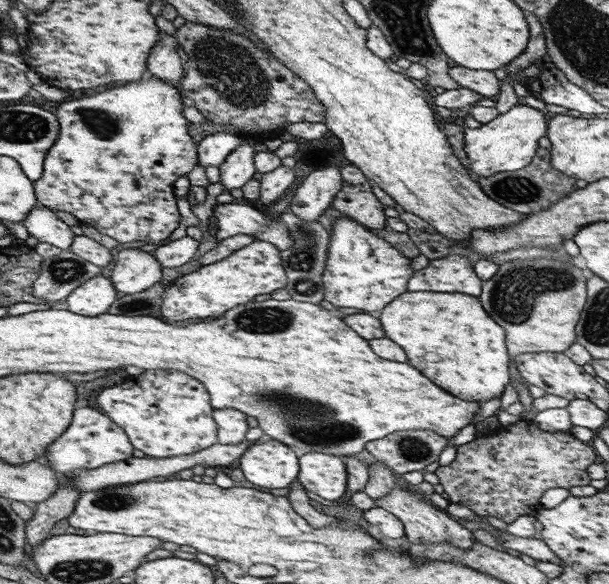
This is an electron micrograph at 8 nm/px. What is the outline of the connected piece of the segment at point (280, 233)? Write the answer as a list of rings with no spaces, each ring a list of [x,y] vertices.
[[[219,202],[213,208],[213,213],[217,219],[217,231],[216,240],[222,241],[225,238],[237,234],[249,234],[253,235],[257,240],[271,241],[271,244],[277,246],[280,252],[283,250],[289,250],[293,246],[292,236],[287,227],[283,224],[281,219],[271,219],[259,212],[255,207],[245,204],[234,204],[230,202]]]

